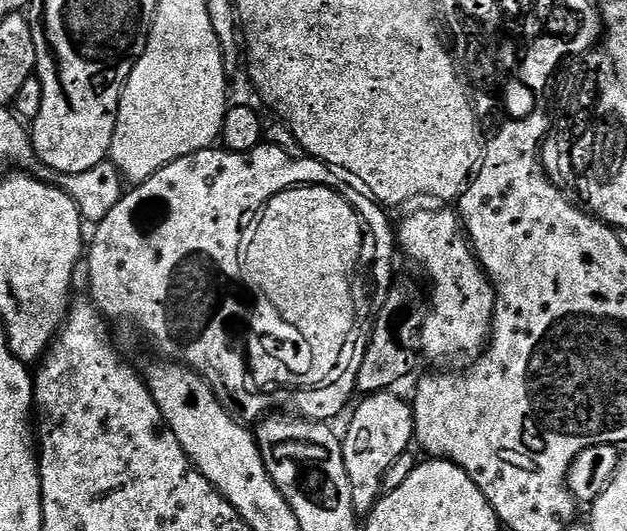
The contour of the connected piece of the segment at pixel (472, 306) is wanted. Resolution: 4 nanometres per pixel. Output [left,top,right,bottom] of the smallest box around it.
[395,211,497,363]

